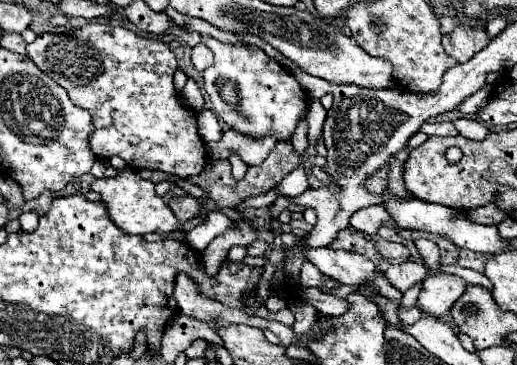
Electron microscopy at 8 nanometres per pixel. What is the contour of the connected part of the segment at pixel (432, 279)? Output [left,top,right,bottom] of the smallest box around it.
[418,274,466,318]

